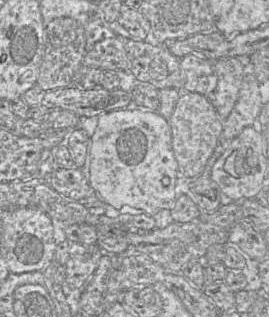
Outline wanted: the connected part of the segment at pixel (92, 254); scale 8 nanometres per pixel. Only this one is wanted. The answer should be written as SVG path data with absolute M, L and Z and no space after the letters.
M71 242L66 261L66 282L75 289L83 289L95 272L102 251L97 245Z

